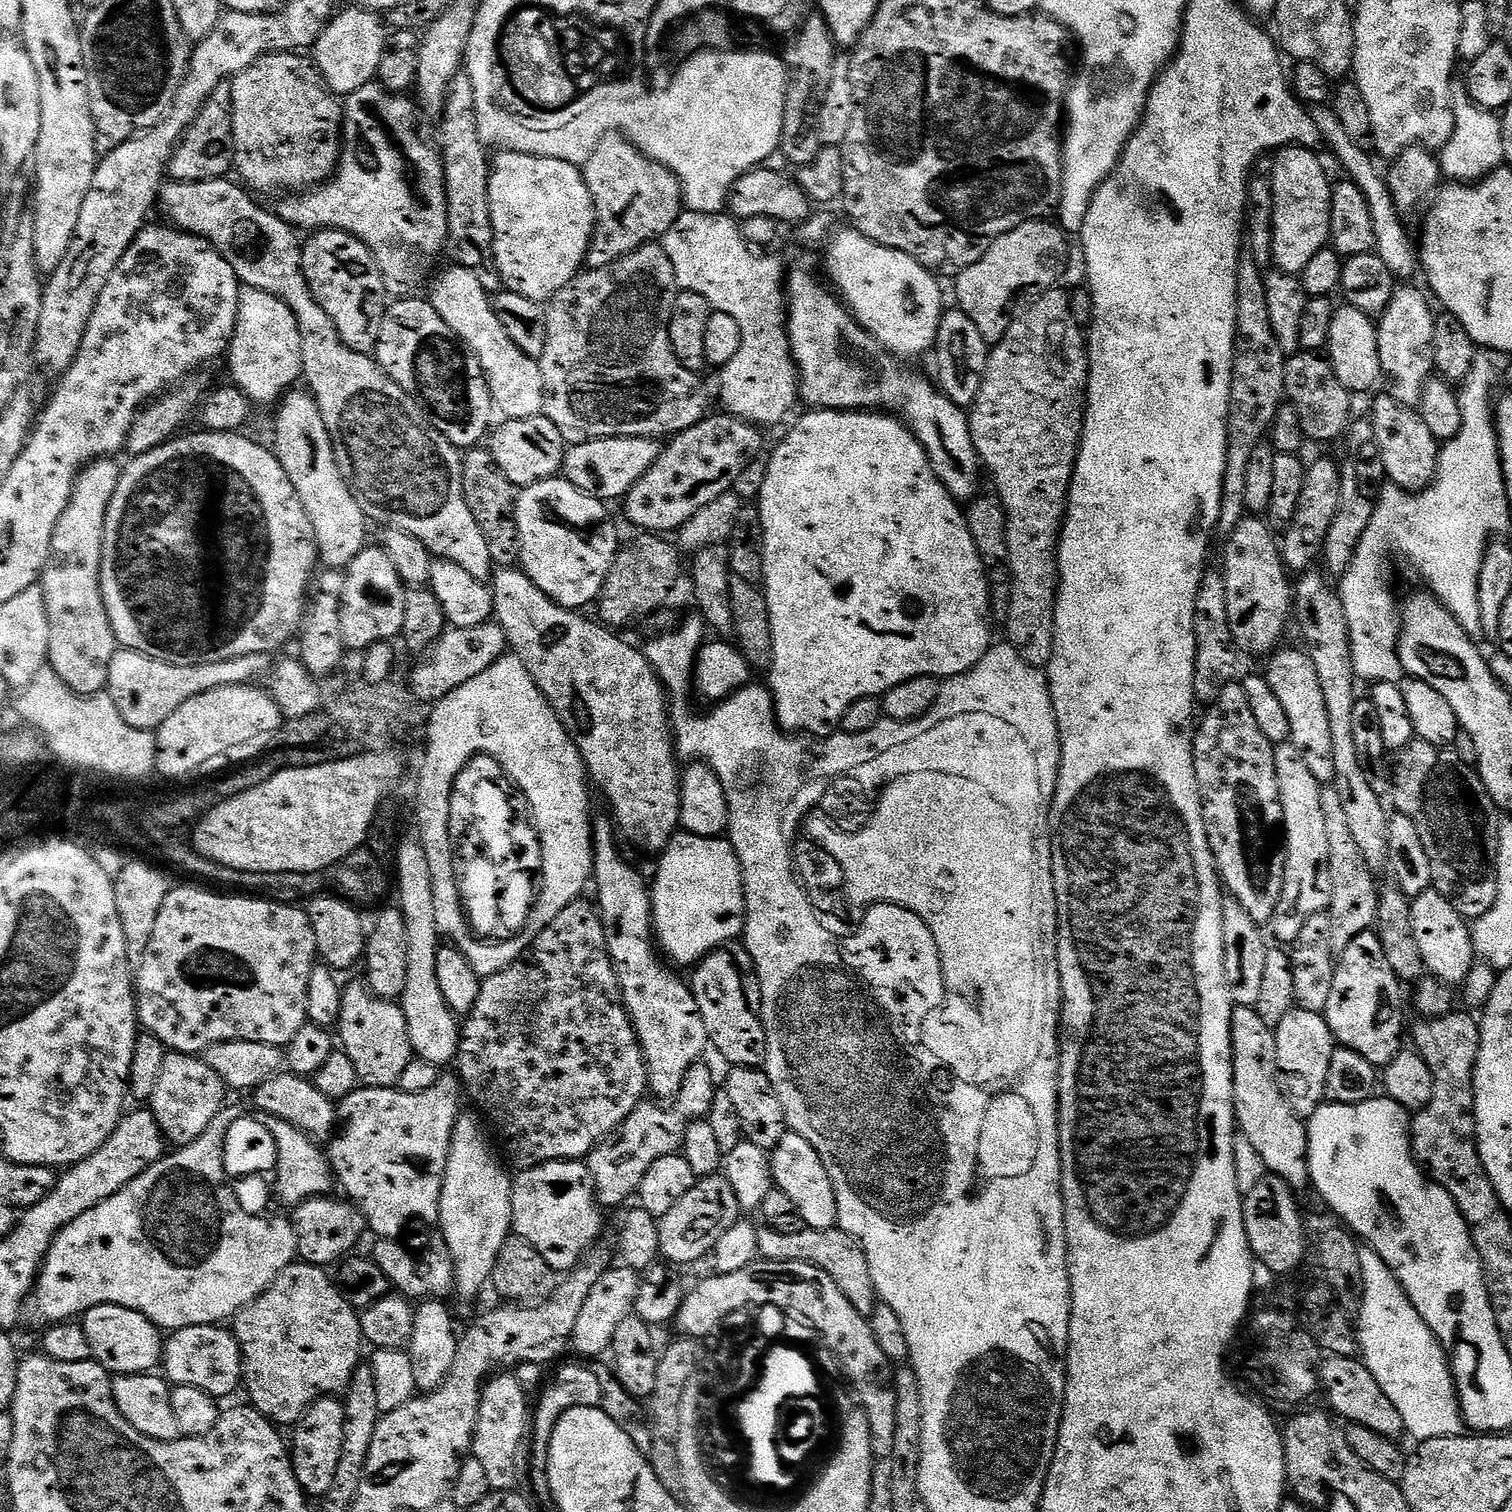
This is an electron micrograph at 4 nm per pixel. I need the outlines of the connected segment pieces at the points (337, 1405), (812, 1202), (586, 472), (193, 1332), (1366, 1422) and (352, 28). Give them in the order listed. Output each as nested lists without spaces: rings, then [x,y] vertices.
[[[325,1398],[316,1401],[309,1408],[304,1419],[295,1429],[296,1441],[291,1441],[292,1468],[301,1488],[309,1497],[327,1497],[328,1491],[336,1484],[342,1462],[342,1446],[344,1445],[344,1423],[346,1414],[344,1404],[336,1398]]]
[[[789,1131],[782,1142],[771,1149],[770,1159],[775,1187],[782,1194],[788,1195],[790,1202],[794,1202],[794,1206],[798,1206],[798,1212],[802,1214],[805,1225],[813,1228],[815,1232],[837,1227],[840,1214],[836,1190],[818,1150],[814,1150],[814,1146],[806,1142],[806,1138],[802,1138],[794,1131]]]
[[[608,437],[605,440],[587,441],[571,445],[564,454],[563,479],[578,490],[596,496],[605,502],[627,497],[635,484],[641,483],[652,467],[662,448],[655,439],[642,437]]]
[[[203,1324],[178,1328],[167,1337],[162,1372],[169,1385],[194,1386],[217,1398],[232,1396],[242,1388],[244,1349],[236,1341],[235,1335],[224,1326]]]
[[[1329,1355],[1319,1365],[1319,1383],[1322,1385],[1322,1392],[1328,1395],[1328,1400],[1345,1416],[1352,1420],[1353,1425],[1361,1428],[1369,1428],[1378,1434],[1389,1438],[1400,1438],[1405,1435],[1406,1429],[1402,1422],[1402,1414],[1394,1408],[1394,1402],[1382,1394],[1382,1386],[1370,1374],[1370,1370],[1359,1359]]]
[[[353,6],[347,9],[333,15],[312,47],[313,63],[321,72],[329,91],[340,98],[377,79],[390,35],[385,21],[377,13]]]

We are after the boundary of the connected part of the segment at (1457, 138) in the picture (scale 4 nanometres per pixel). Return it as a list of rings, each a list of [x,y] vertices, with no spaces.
[[[1455,78],[1448,86],[1452,111],[1454,113],[1454,134],[1441,149],[1438,159],[1441,173],[1454,182],[1466,184],[1483,179],[1498,168],[1505,160],[1504,137],[1506,131],[1502,127],[1501,119],[1493,112],[1479,108],[1471,99],[1467,85]]]

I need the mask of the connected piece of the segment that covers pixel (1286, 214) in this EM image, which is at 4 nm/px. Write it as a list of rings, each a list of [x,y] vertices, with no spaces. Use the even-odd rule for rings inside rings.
[[[1300,145],[1279,148],[1273,155],[1270,194],[1274,208],[1270,228],[1306,227],[1308,236],[1316,236],[1316,240],[1320,240],[1320,244],[1316,246],[1321,250],[1331,241],[1331,202],[1334,184],[1318,155],[1320,154],[1313,149]]]

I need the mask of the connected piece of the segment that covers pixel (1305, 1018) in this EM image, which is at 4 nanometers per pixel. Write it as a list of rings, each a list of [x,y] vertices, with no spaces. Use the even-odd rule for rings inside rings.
[[[1295,1006],[1286,1013],[1275,1034],[1282,1088],[1294,1112],[1307,1120],[1327,1093],[1327,1078],[1338,1043],[1325,1017],[1319,1011],[1304,1010],[1301,1006]]]

